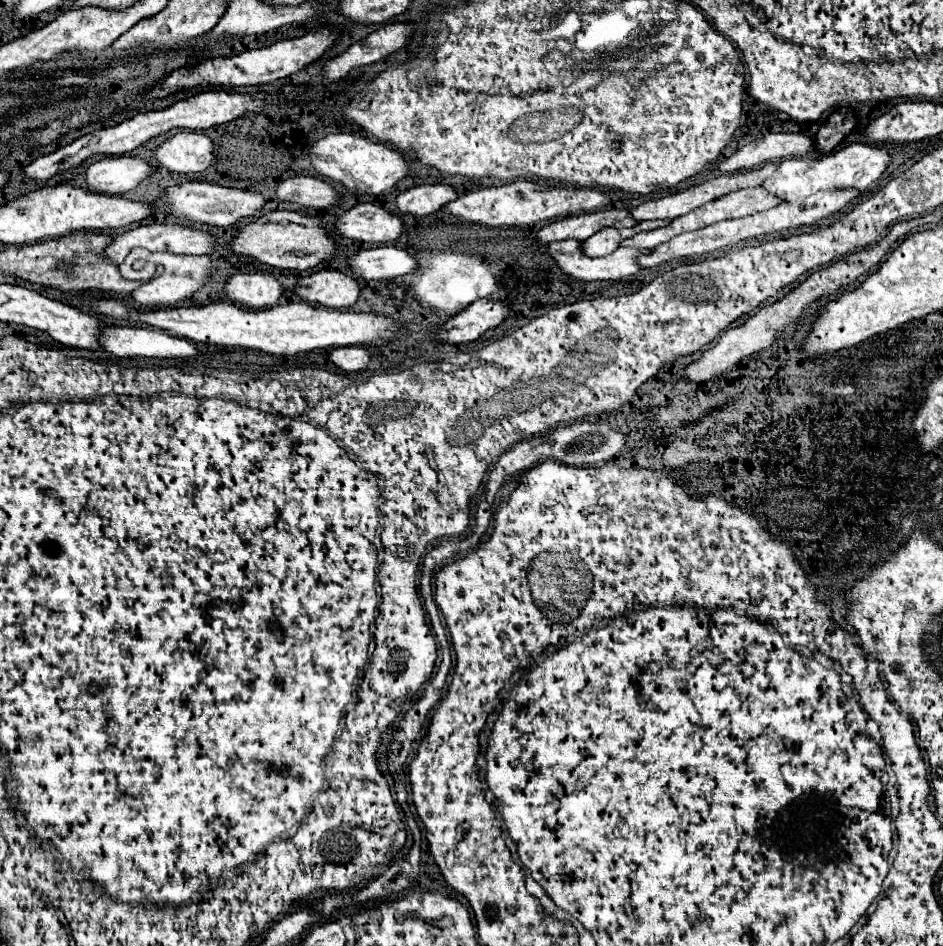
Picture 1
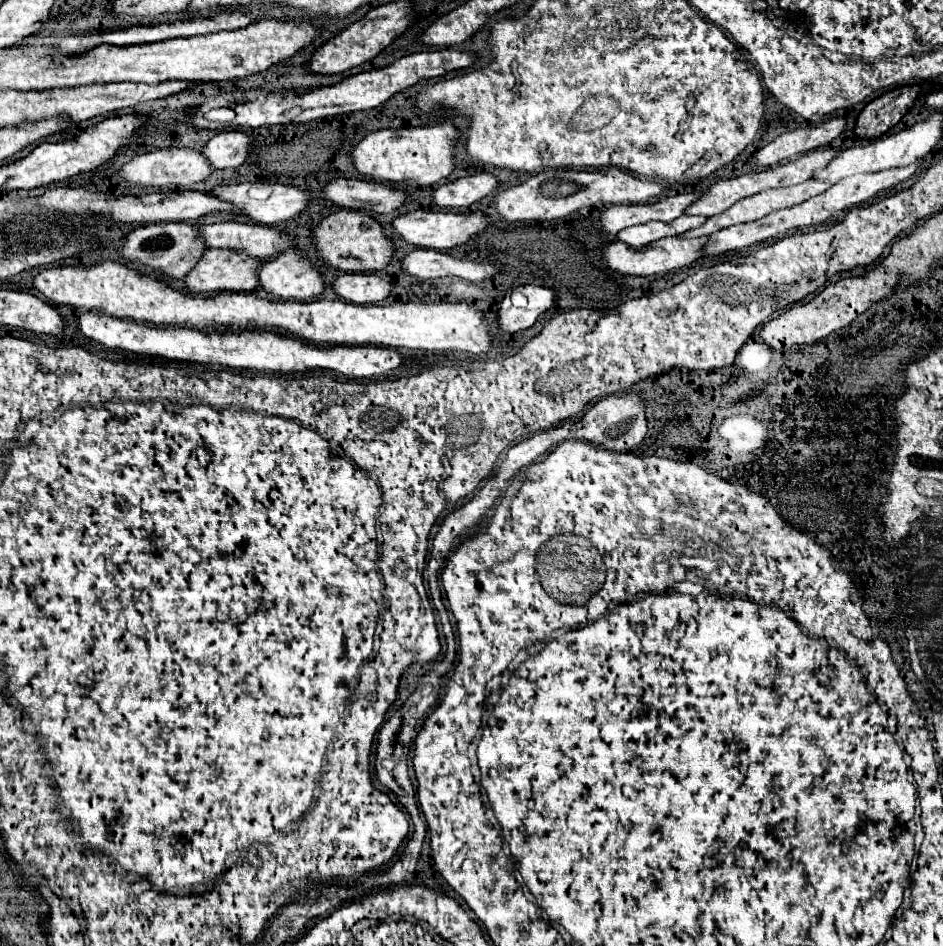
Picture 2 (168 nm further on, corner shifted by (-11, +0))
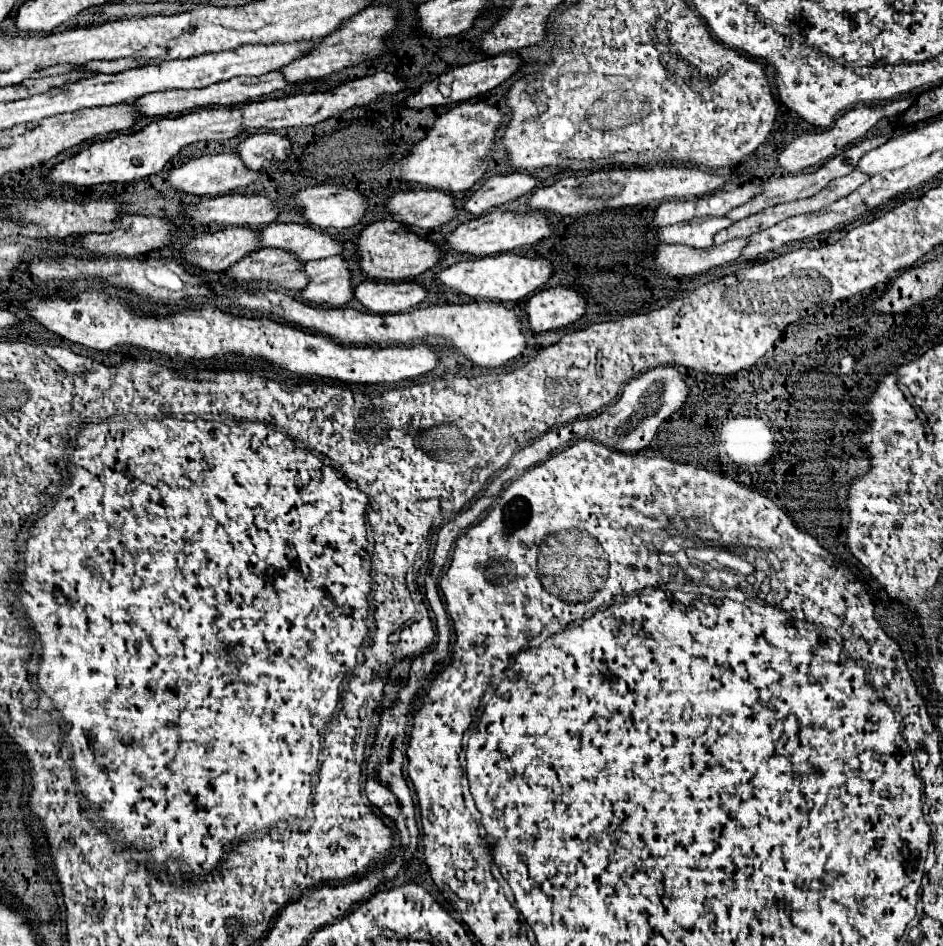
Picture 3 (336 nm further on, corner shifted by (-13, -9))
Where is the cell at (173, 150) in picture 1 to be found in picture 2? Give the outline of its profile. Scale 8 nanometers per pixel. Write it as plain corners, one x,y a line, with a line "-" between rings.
221,131
203,149
203,155
217,169
235,169
245,163
255,137
243,131

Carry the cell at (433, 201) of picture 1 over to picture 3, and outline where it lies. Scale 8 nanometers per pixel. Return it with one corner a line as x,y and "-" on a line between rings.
519,172
497,174
485,180
485,184
463,202
463,210
471,212
473,216
483,216
491,208
501,206
519,196
525,196
537,186
539,186
539,180
527,174
519,174

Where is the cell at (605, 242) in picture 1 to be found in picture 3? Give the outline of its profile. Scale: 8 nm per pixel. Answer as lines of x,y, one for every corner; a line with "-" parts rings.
725,216
721,218
695,218
695,222
685,222
677,226
665,226
657,230
657,240
663,244
685,244
693,248
709,248
713,244
713,234
731,226
733,222

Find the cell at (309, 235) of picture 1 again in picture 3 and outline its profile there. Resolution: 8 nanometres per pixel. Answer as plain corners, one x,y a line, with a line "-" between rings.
383,220
365,226
357,234
355,248
359,256
359,270
369,280
411,280
417,274
433,268
441,258
441,252
431,242
415,236
395,220

